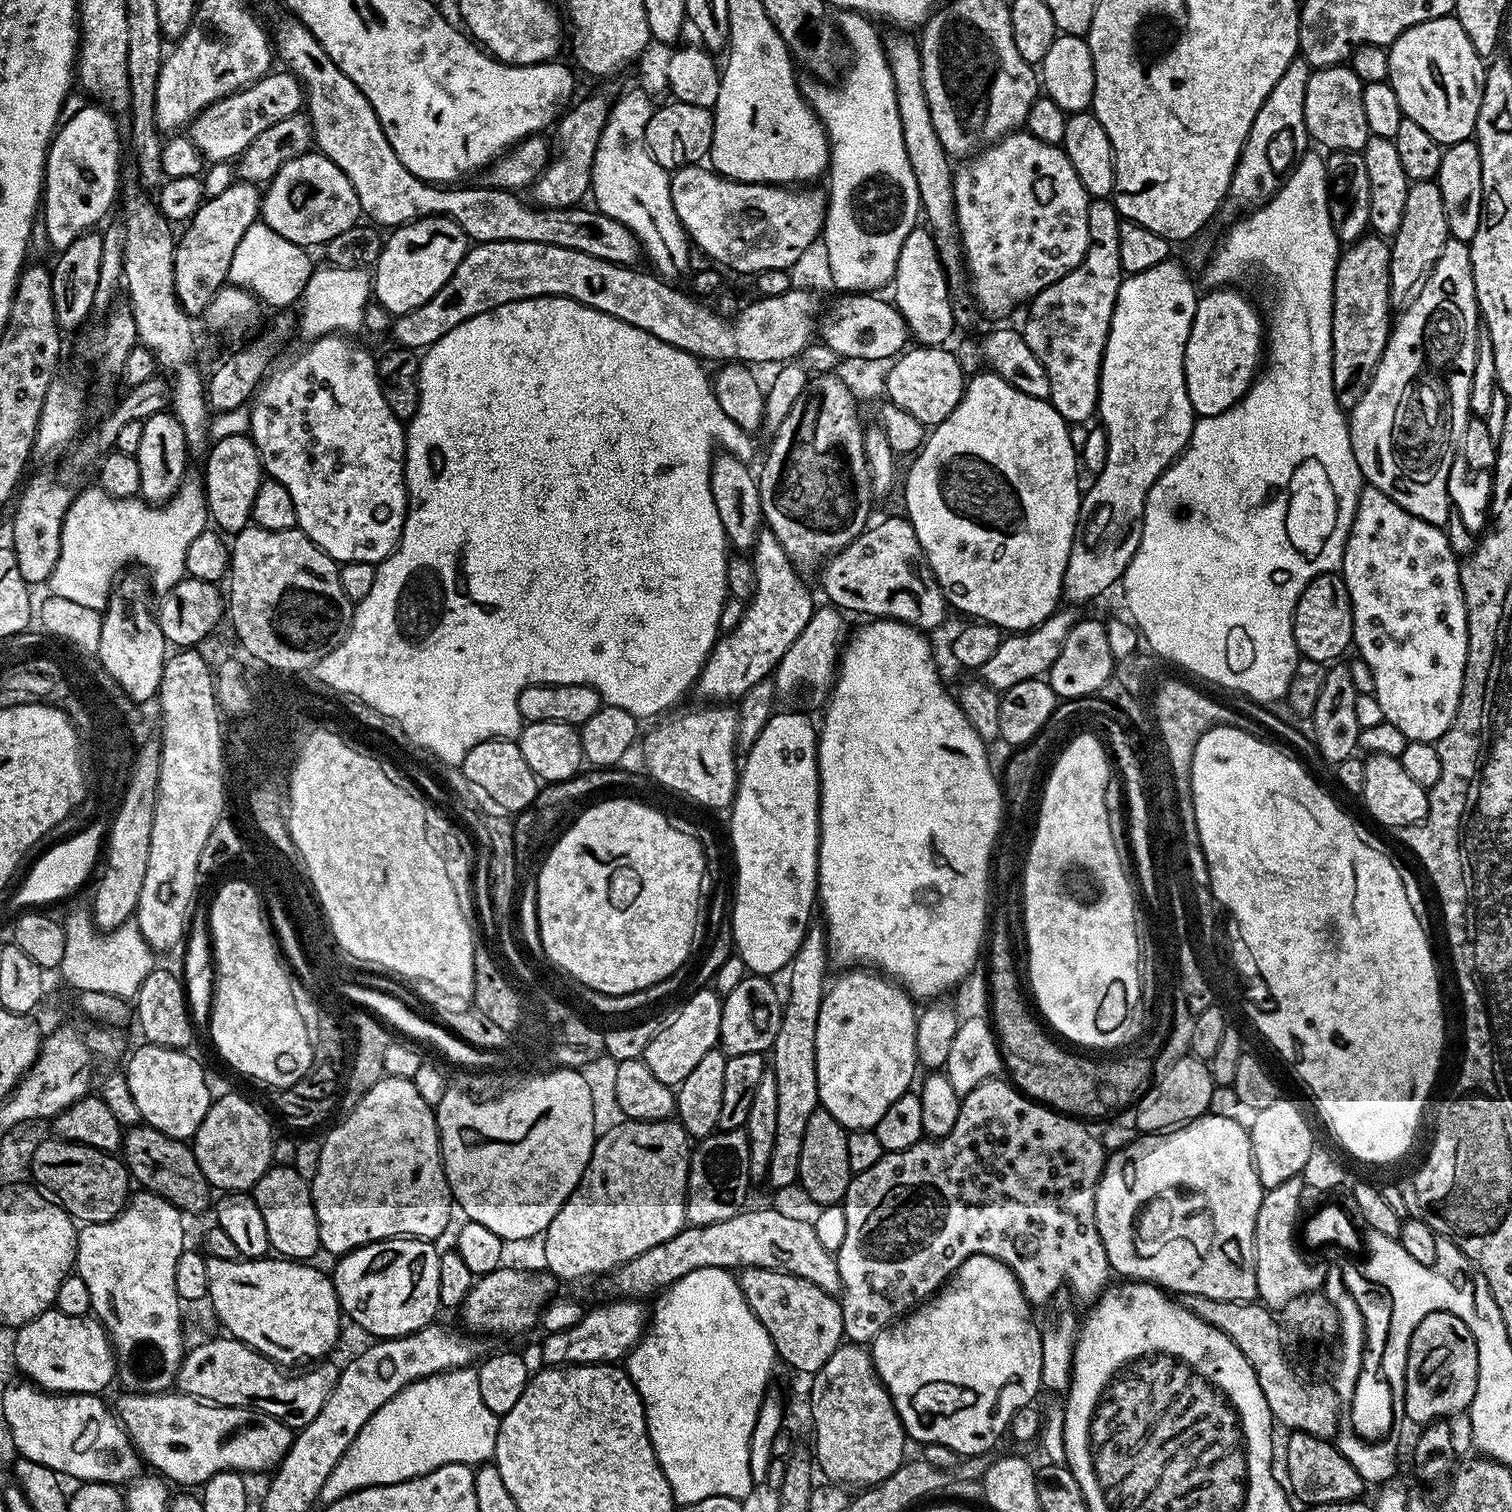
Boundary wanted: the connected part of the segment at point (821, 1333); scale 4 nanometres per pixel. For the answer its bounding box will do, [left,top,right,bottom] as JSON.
[738,1268,845,1373]

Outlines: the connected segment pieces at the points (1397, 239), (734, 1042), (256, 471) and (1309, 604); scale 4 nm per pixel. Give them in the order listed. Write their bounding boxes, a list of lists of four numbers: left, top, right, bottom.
[[1390,180,1448,310],[718,975,782,1056],[204,435,262,534],[1292,572,1352,665]]

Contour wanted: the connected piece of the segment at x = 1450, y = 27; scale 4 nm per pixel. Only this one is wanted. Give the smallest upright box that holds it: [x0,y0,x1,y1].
[1387,14,1486,146]

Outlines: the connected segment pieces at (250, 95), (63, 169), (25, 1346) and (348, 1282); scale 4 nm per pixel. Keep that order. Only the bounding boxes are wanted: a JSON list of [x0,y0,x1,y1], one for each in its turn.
[[190,70,306,162],[42,106,122,250],[13,1310,116,1394],[331,1238,441,1338]]

